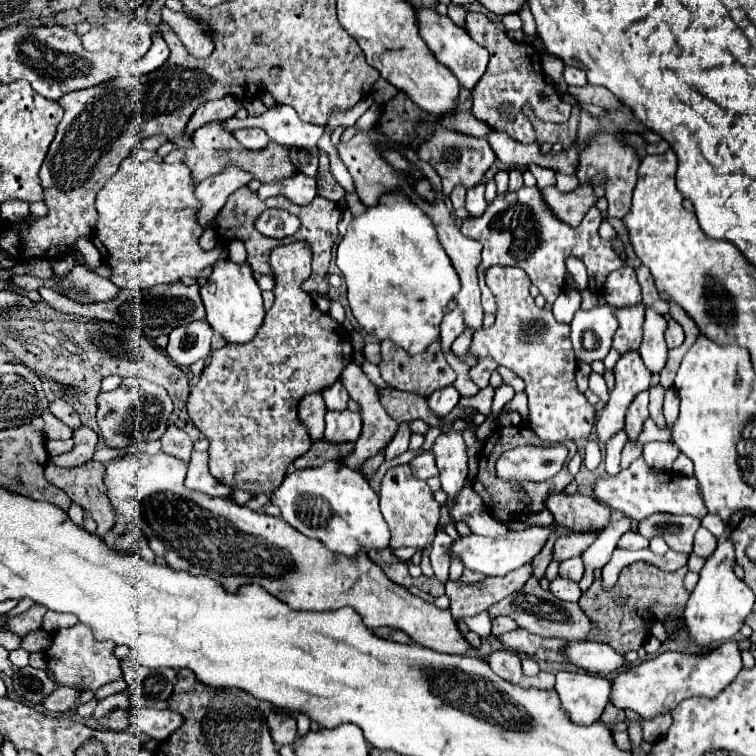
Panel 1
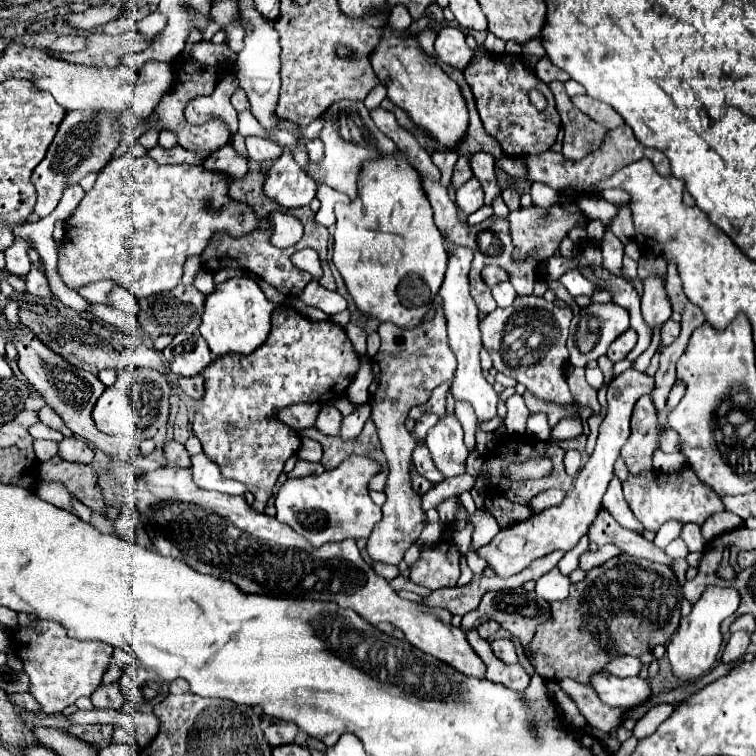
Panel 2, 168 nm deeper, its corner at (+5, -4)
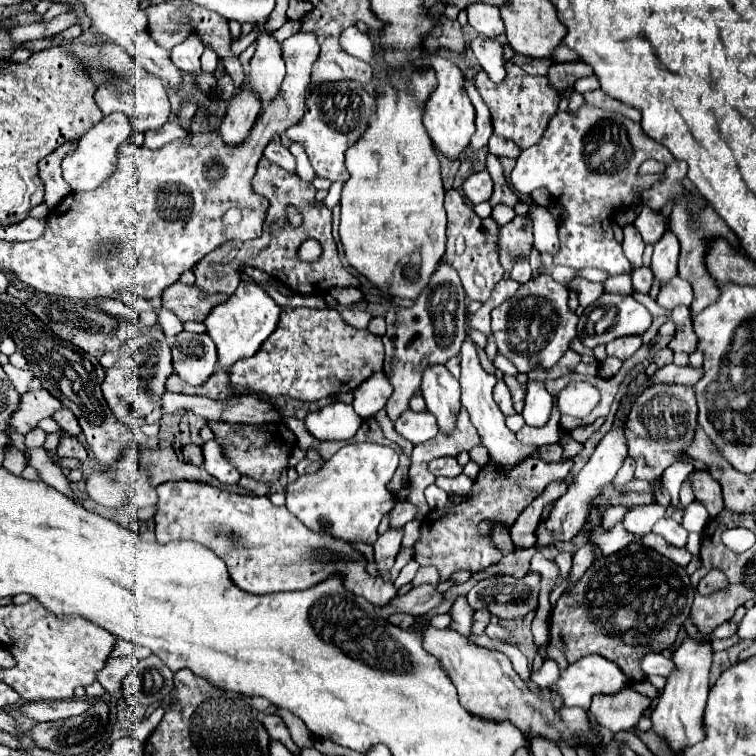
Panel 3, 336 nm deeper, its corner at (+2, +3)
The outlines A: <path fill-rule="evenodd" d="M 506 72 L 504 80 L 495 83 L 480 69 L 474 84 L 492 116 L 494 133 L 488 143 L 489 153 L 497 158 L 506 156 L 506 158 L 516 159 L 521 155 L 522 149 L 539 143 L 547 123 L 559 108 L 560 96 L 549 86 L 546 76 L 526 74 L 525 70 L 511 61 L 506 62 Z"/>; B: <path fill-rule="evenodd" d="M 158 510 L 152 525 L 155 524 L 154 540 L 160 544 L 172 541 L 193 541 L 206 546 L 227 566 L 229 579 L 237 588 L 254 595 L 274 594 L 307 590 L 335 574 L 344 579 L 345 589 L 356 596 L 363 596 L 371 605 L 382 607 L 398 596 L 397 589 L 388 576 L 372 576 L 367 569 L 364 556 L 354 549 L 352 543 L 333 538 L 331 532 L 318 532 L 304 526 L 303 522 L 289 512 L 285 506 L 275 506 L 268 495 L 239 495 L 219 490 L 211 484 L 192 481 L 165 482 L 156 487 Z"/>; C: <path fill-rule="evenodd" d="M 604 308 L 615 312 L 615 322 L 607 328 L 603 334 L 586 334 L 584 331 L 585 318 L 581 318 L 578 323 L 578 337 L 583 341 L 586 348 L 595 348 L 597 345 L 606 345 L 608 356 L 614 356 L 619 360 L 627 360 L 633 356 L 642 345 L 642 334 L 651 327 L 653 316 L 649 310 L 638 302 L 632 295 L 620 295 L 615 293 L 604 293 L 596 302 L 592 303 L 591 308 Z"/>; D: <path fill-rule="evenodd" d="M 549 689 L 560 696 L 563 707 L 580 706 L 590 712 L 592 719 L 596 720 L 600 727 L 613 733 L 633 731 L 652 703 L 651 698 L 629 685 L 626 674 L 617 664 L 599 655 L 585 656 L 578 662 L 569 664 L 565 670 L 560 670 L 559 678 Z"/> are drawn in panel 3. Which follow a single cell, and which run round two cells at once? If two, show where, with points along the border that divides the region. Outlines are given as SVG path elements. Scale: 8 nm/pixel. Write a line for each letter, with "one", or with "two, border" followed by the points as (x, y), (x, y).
A: two, border (493, 133), (512, 140), (521, 149)
B: one
C: two, border (640, 335), (634, 334), (618, 337), (609, 341), (606, 345)
D: two, border (628, 685), (615, 693), (598, 693), (590, 701), (588, 711)

